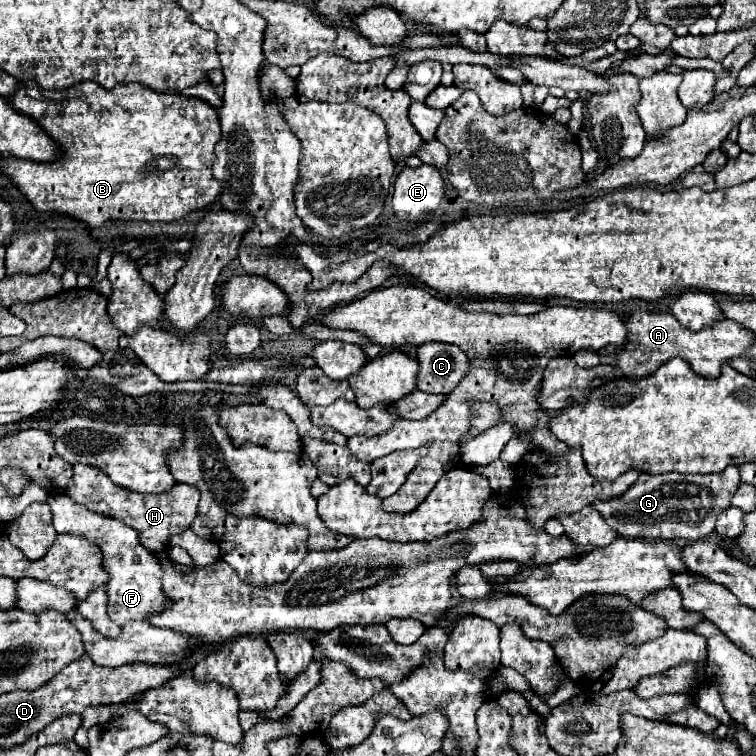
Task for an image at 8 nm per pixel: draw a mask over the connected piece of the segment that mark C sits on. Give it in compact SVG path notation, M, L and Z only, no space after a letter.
M446 343L420 345L416 359L420 363L416 389L434 395L450 395L470 369L468 357L458 347Z

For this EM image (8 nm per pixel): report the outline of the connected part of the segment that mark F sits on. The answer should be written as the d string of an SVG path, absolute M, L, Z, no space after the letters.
M52 493L48 497L48 505L52 507L54 529L58 533L82 535L82 537L88 537L90 543L100 547L102 567L110 575L110 581L106 585L108 617L114 623L124 625L128 621L148 621L154 613L158 613L170 605L168 599L164 599L164 593L160 587L164 567L160 565L160 561L156 559L156 555L152 551L148 551L146 547L142 547L138 543L138 535L136 535L136 531L132 531L132 527L128 527L126 523L120 523L118 519L112 519L108 515L92 513L86 505L74 503L64 493Z

